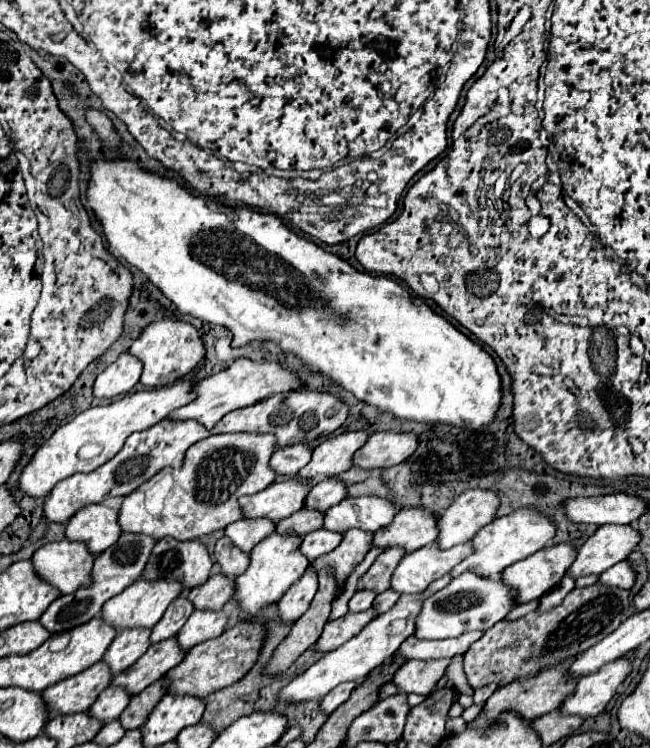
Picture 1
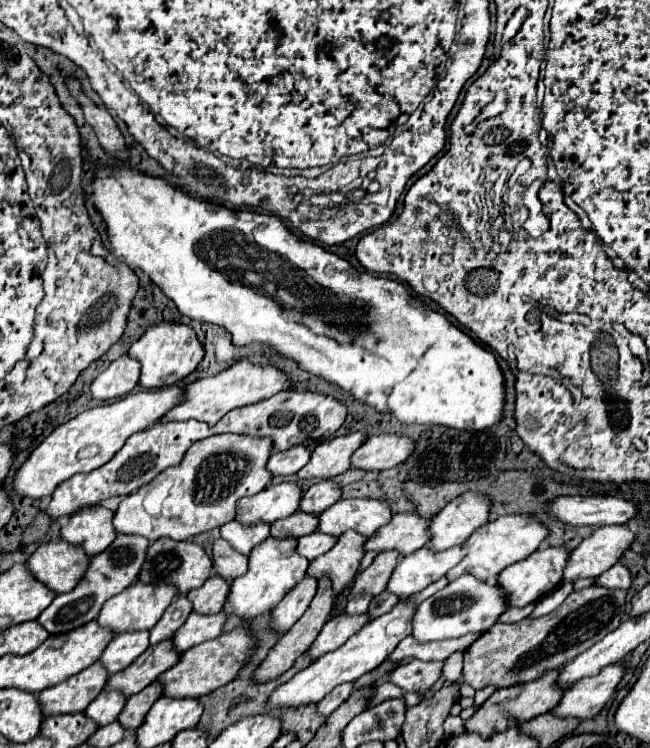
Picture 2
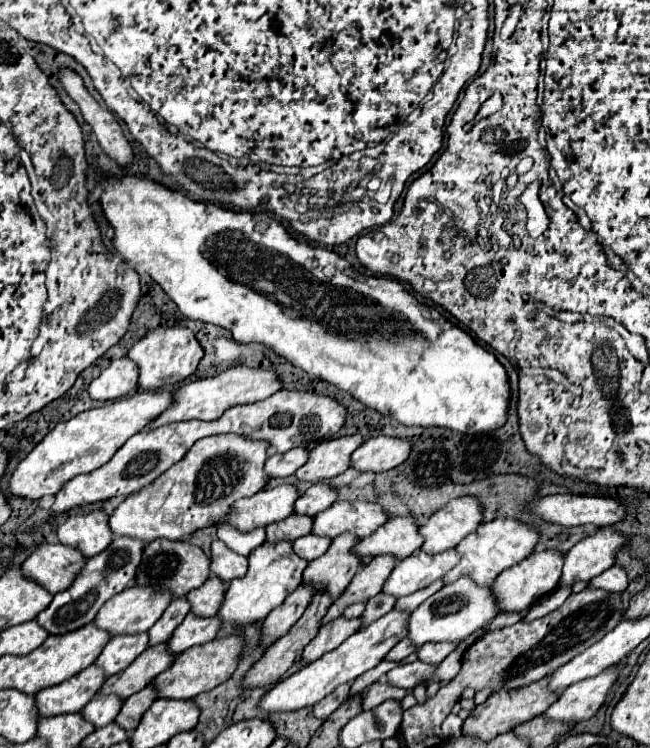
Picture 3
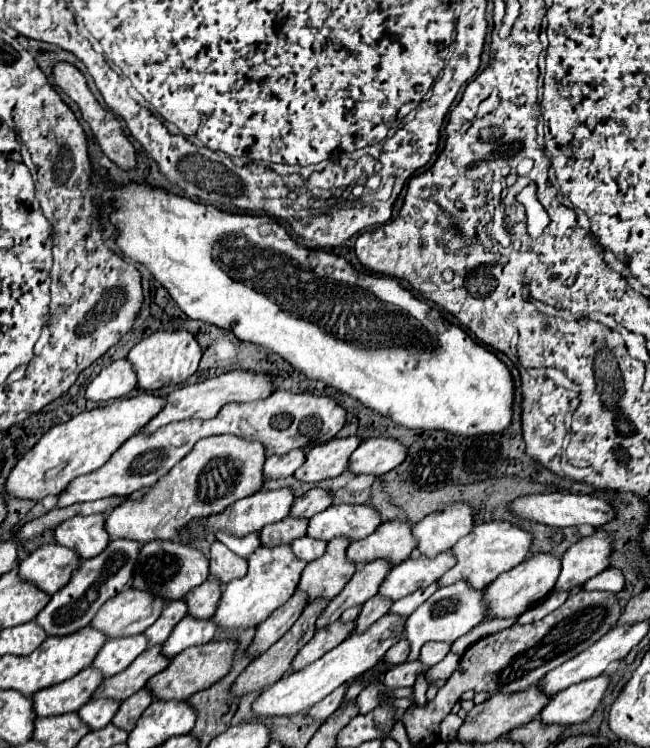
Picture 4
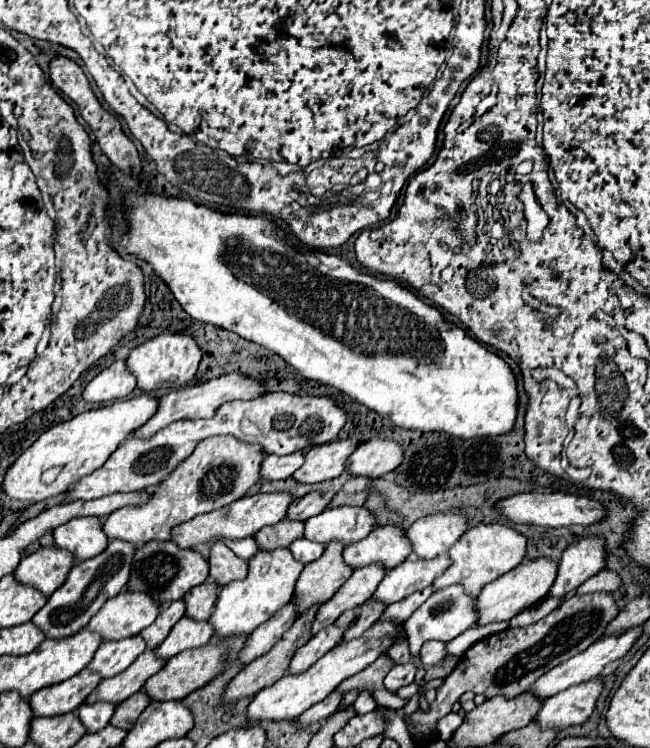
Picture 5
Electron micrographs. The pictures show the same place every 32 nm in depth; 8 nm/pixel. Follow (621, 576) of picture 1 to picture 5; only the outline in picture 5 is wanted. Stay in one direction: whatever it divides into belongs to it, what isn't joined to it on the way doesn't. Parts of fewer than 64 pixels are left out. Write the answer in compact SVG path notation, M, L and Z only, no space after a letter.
M602 570L596 576L588 578L582 586L578 586L578 594L588 594L588 592L616 592L622 584L622 578L614 570Z

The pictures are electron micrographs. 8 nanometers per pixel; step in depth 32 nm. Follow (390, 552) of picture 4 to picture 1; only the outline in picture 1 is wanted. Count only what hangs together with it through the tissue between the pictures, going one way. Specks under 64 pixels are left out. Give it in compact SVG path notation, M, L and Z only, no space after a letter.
M402 508L392 524L374 534L374 546L402 546L414 552L438 538L438 516L426 508Z

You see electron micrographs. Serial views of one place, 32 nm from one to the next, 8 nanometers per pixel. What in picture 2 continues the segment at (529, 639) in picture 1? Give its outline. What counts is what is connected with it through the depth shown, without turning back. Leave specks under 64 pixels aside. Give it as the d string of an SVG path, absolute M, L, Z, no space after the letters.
M602 586L574 590L550 614L540 618L526 616L514 624L498 622L486 630L464 652L464 682L474 690L480 690L490 684L496 688L508 688L518 682L534 680L546 670L560 668L582 654L582 650L588 650L626 618L626 590L606 590Z

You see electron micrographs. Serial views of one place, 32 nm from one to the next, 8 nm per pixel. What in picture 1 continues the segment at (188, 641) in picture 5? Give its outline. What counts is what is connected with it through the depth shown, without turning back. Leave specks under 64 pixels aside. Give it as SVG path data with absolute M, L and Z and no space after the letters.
M196 610L176 638L184 650L190 650L200 642L220 636L226 630L226 624L228 614L224 610Z

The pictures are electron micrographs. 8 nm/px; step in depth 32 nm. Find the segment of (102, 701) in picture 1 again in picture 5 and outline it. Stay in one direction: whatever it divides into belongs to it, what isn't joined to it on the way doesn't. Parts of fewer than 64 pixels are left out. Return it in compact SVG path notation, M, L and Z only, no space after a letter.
M94 702L94 704L82 704L78 710L78 716L88 732L98 732L108 726L112 714L116 710L116 704L112 702Z

